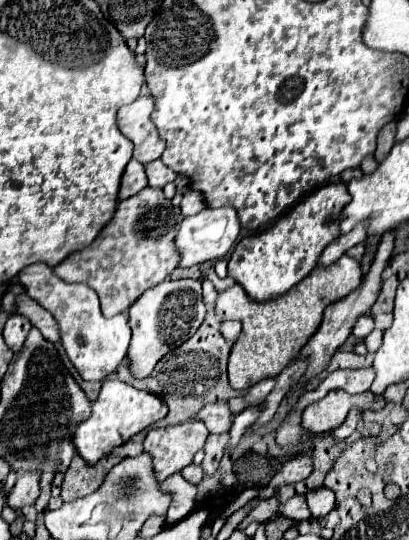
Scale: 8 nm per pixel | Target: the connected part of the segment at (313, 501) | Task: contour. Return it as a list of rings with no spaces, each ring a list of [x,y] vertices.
[[[317,488],[307,494],[307,506],[315,520],[325,518],[335,508],[335,494],[327,488]]]

